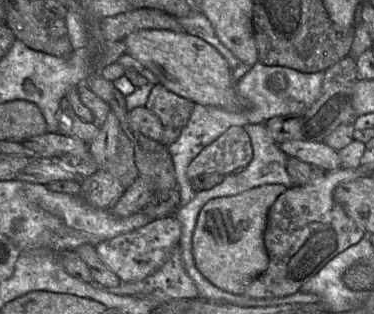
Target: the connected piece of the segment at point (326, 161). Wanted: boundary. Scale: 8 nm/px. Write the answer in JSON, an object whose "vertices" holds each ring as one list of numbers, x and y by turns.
{"vertices":[[290,140,278,145,289,157,314,164,325,171,333,171,342,167,338,151,329,147,325,142]]}

